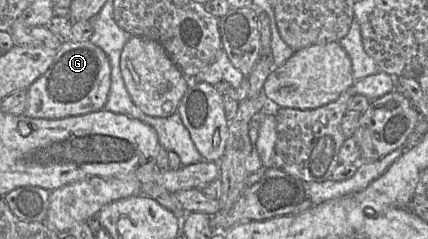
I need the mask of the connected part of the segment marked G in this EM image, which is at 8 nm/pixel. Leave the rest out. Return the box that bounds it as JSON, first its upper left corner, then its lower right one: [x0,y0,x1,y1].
[24,40,111,119]

